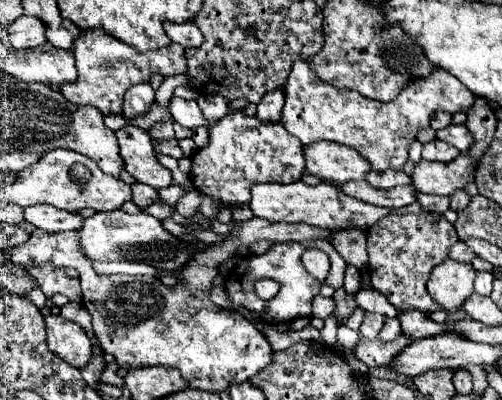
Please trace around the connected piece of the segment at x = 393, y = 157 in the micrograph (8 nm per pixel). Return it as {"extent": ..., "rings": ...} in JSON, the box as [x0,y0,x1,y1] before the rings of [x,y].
{"extent":[281,64,475,170],"rings":[[[293,64],[289,82],[285,84],[285,106],[281,114],[281,124],[303,144],[313,144],[317,140],[331,140],[349,148],[355,148],[373,170],[401,170],[407,162],[407,150],[415,142],[415,132],[429,128],[431,114],[443,110],[449,114],[467,112],[473,106],[475,96],[447,72],[431,72],[425,78],[409,80],[403,92],[391,102],[379,102],[367,98],[355,90],[337,90],[323,82],[311,66]]]}

